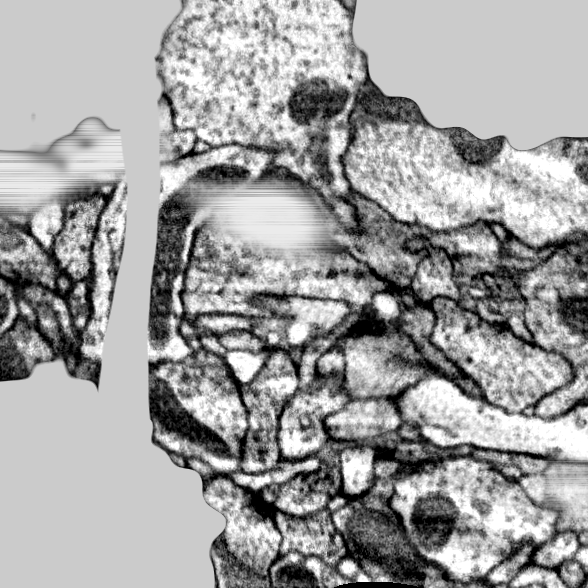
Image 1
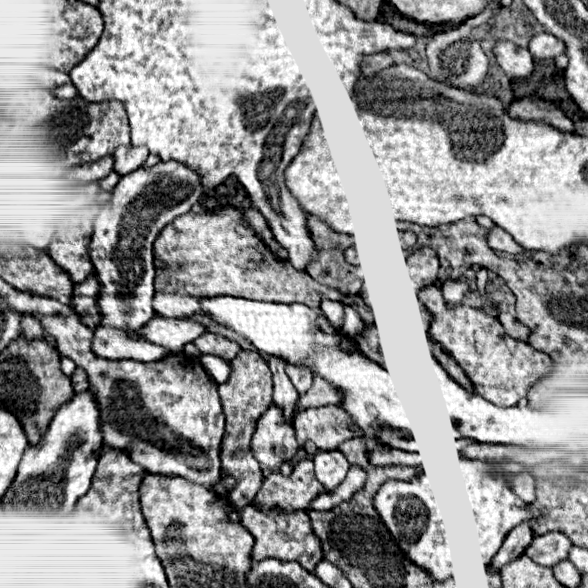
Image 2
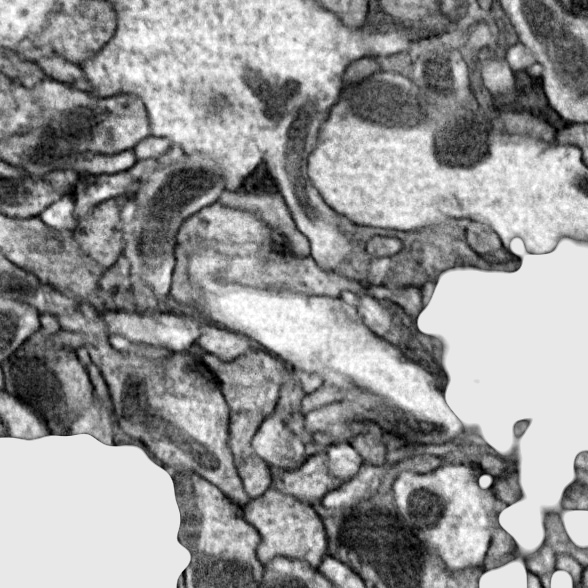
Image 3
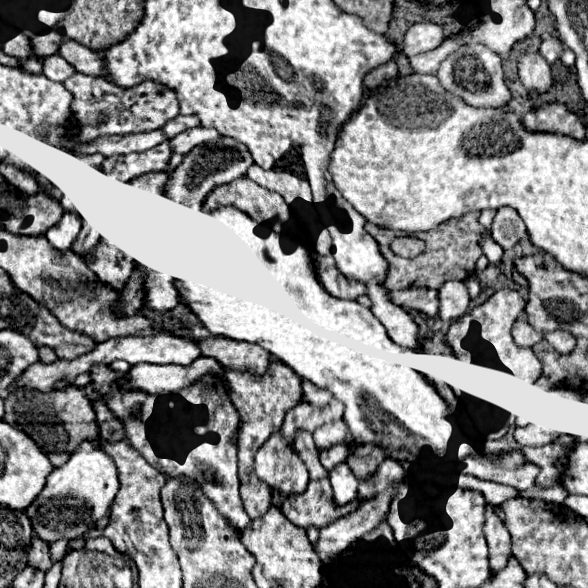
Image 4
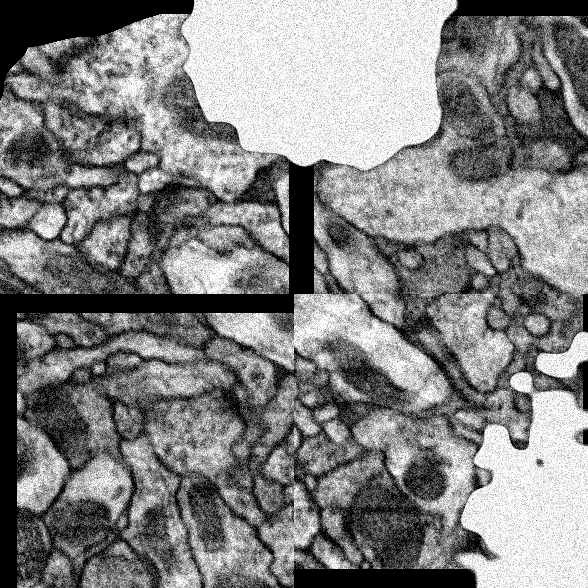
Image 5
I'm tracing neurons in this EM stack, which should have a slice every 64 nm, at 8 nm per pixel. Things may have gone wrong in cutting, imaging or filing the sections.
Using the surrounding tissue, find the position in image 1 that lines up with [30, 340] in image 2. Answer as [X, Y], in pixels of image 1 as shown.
[26, 334]

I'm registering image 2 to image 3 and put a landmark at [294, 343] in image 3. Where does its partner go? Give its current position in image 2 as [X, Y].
[284, 347]

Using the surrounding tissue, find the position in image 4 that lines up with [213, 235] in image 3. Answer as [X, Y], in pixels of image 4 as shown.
[245, 208]

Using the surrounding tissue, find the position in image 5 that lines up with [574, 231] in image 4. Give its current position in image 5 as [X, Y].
[566, 254]

